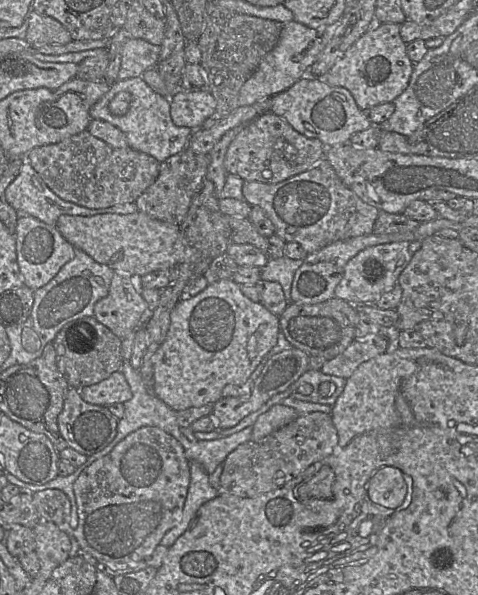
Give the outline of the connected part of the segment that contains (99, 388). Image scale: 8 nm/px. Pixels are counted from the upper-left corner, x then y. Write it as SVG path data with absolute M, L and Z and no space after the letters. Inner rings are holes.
M121 371L112 373L105 380L79 389L81 398L90 404L108 407L132 398L132 392Z

